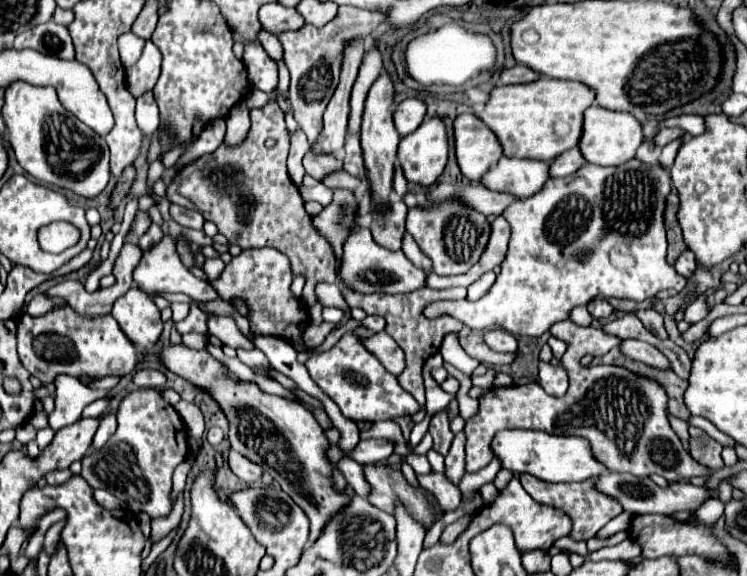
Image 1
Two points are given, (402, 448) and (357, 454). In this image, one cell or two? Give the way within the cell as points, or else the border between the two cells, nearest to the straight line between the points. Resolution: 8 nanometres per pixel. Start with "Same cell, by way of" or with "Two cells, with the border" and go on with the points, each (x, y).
Two cells, with the border (359, 439), (388, 439), (389, 441), (393, 442), (393, 453)

